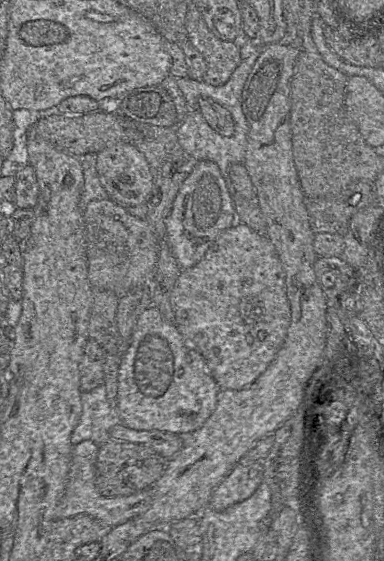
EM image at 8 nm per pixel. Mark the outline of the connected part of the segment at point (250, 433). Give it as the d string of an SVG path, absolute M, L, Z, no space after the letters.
M283 41L280 43L273 43L263 47L262 52L257 58L242 90L241 95L241 107L243 114L248 123L248 135L247 135L247 150L244 158L243 165L250 177L252 185L254 187L256 197L258 198L258 203L262 211L263 217L266 221L266 234L265 236L273 244L277 255L281 261L283 270L285 272L285 284L286 293L291 309L291 322L287 331L287 336L285 342L277 353L275 359L268 366L266 371L259 376L252 384L241 389L241 390L220 390L217 398L216 409L213 414L208 418L208 420L203 424L202 427L195 430L194 432L187 434L183 437L183 446L180 451L172 458L167 460L167 464L162 476L155 482L153 489L155 491L155 500L152 506L142 515L136 518L142 518L142 521L147 521L149 524L155 524L156 526L167 527L170 523L189 518L191 514L196 512L198 509L204 506L209 506L210 498L216 488L225 479L225 477L231 472L231 470L239 463L241 458L255 445L255 443L265 436L273 434L281 425L283 425L300 407L304 406L304 397L306 386L311 379L314 372L324 363L324 351L326 346L326 312L328 309L328 302L321 289L321 286L317 280L315 273L315 263L318 258L316 254L313 242L315 234L312 231L309 223L308 213L305 205L305 195L301 189L300 182L297 175L297 170L294 164L293 151L292 151L292 135L290 129L290 80L294 74L294 67L297 58L296 50L289 45L287 42Z

